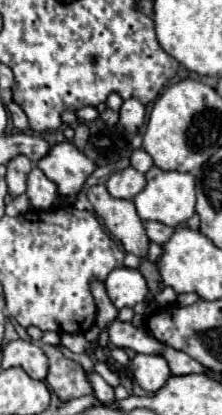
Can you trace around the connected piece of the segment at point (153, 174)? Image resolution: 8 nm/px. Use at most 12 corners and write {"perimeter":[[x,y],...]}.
{"perimeter":[[151,167],[133,203],[143,221],[183,225],[195,213],[191,173]]}

